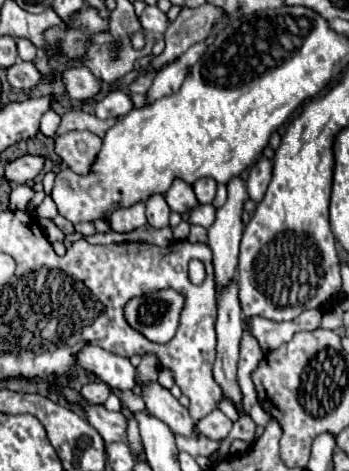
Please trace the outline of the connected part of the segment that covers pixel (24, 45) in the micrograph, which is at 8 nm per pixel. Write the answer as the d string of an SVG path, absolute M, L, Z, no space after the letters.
M21 38L21 40L17 40L17 54L19 54L21 60L35 60L37 48L29 40Z

